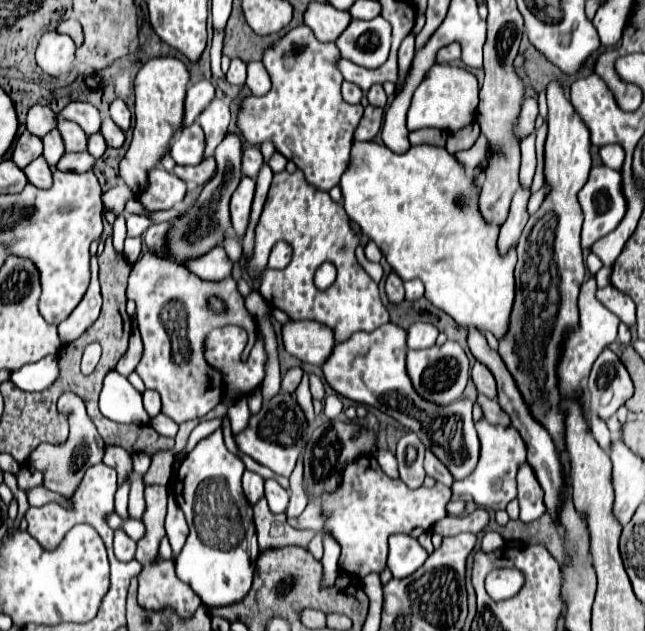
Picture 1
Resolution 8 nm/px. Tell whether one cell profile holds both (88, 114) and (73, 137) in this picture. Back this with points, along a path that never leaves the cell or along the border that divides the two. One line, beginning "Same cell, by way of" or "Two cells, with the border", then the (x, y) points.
Two cells, with the border (60, 117), (62, 119), (70, 120), (71, 122), (78, 124), (85, 131), (85, 134), (88, 135)

